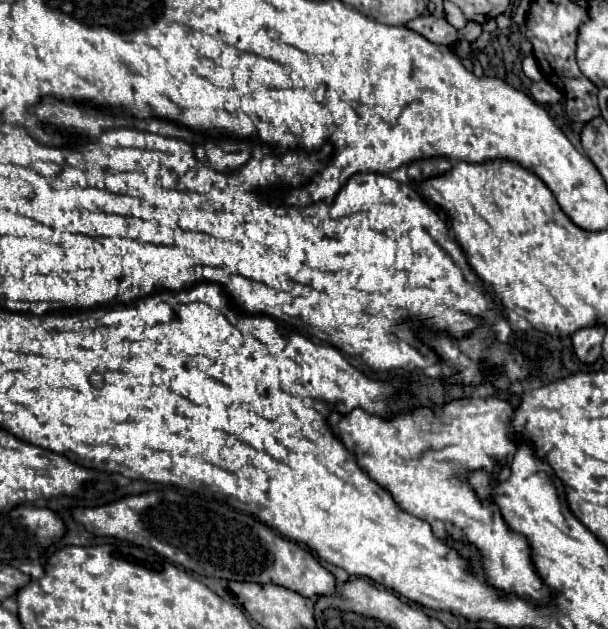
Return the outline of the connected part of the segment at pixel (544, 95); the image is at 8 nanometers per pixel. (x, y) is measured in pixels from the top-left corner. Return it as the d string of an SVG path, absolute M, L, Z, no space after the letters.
M538 81L538 83L532 83L530 87L530 95L534 97L534 101L542 103L542 105L552 105L552 103L558 103L560 101L560 93L556 87L552 87L548 81Z

